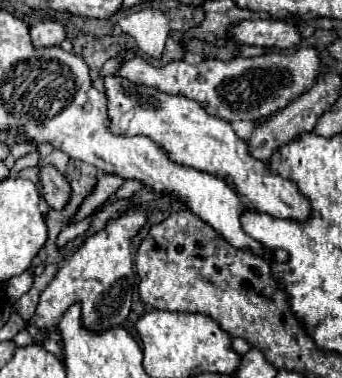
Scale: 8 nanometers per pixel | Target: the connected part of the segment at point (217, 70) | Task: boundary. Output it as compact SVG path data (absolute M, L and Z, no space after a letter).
M313 46L299 48L295 54L263 54L257 58L235 56L231 60L205 58L199 64L173 60L167 66L153 66L145 58L133 58L121 66L119 76L135 84L155 86L169 94L187 96L203 106L203 110L225 122L261 120L285 110L301 94L305 94L321 74L321 54Z

